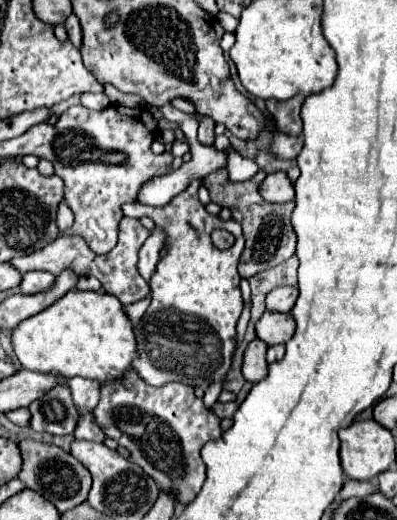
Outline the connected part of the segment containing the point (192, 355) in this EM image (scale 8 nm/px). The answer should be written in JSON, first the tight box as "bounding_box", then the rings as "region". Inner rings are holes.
{"bounding_box":[122,179,244,387],"region":[[[200,179],[192,181],[186,191],[182,191],[178,197],[174,197],[166,207],[148,207],[142,203],[128,203],[122,207],[122,213],[126,217],[140,219],[144,216],[150,217],[158,227],[166,231],[166,247],[168,255],[162,257],[156,265],[156,271],[150,279],[150,307],[146,309],[142,321],[134,325],[134,335],[136,335],[136,345],[138,345],[138,357],[132,361],[136,373],[152,387],[162,387],[172,381],[182,381],[192,387],[208,387],[210,383],[224,381],[234,349],[236,349],[236,321],[242,313],[242,293],[240,293],[240,275],[236,271],[240,253],[244,249],[244,237],[242,237],[242,227],[238,221],[224,221],[218,215],[210,215],[204,205],[198,201],[198,191]],[[212,229],[228,229],[234,237],[236,243],[222,251],[212,245],[210,233]]]}

